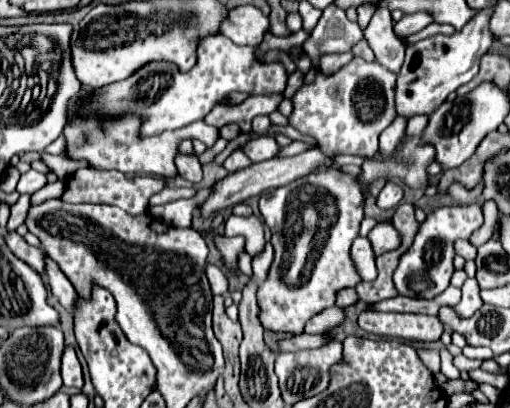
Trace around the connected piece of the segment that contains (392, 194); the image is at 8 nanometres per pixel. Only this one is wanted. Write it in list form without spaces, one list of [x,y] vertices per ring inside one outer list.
[[[385,184],[385,188],[381,190],[379,198],[377,198],[377,206],[387,210],[399,204],[399,200],[403,198],[403,186],[401,184]]]

